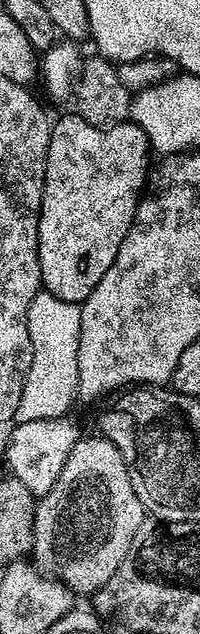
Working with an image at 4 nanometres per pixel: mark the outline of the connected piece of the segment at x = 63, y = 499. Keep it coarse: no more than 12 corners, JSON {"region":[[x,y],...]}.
{"region":[[80,437],[38,499],[33,562],[76,595],[145,511],[123,453]]}

